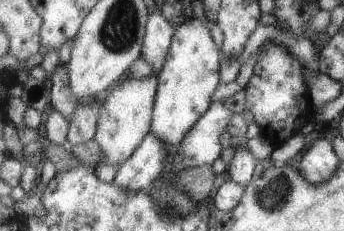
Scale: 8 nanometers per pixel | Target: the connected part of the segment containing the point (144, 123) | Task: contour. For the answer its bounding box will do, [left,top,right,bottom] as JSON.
[95,74,159,164]

